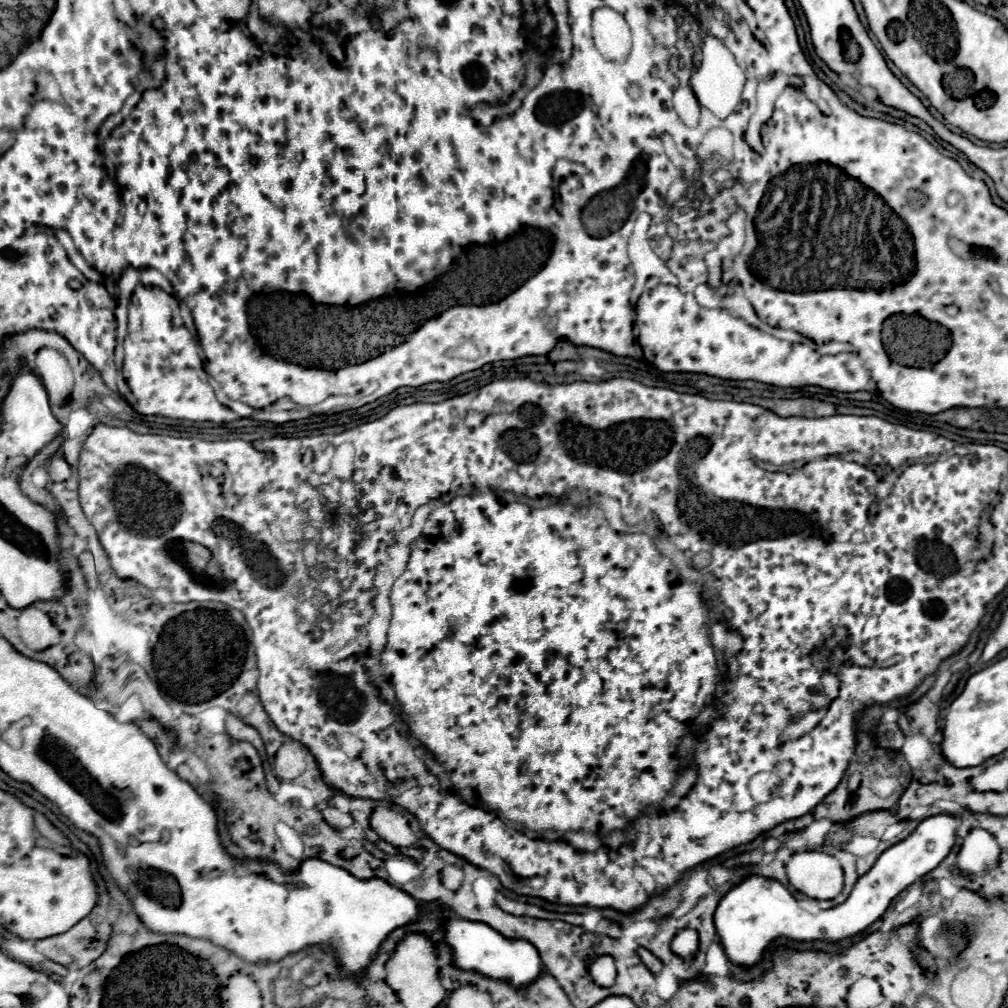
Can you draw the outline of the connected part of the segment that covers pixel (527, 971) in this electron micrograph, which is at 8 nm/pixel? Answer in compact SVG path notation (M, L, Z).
M450 917L444 925L444 933L452 949L452 965L462 971L476 971L492 979L506 980L515 988L531 983L542 971L539 953L531 943L506 939L486 923Z

